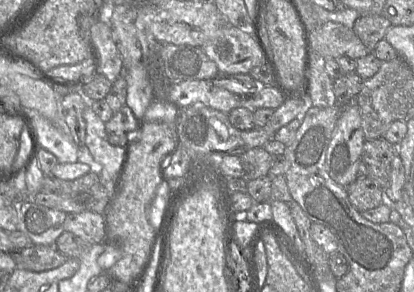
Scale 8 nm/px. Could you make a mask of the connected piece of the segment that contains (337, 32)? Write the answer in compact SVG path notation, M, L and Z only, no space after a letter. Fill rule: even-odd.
M333 21L326 22L311 30L310 52L324 58L337 59L346 56L359 59L371 53L355 34L353 28Z

